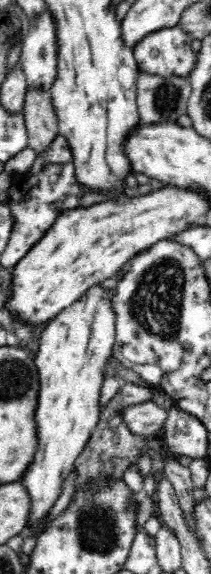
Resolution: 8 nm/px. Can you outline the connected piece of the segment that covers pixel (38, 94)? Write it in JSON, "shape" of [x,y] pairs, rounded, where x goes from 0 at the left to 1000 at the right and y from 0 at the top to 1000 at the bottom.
{"shape":[[[128,157],[109,195],[133,232],[133,256],[180,272],[218,265],[280,235],[280,211],[242,185],[232,159]]]}

